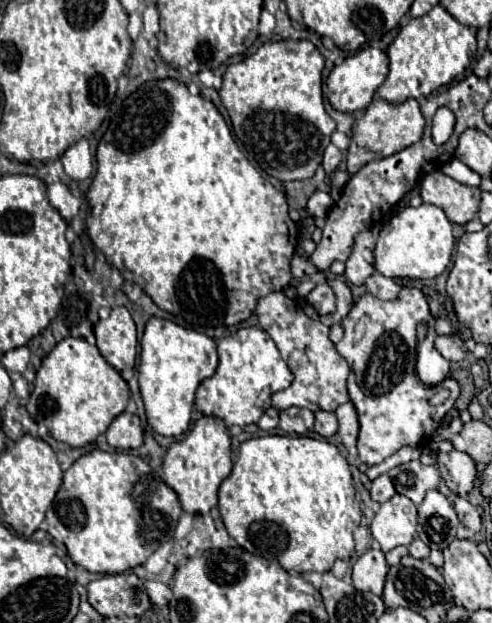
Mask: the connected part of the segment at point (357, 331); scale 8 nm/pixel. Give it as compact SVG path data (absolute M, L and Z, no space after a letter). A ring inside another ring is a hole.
M402 288L400 296L392 302L364 294L342 320L344 338L336 344L336 348L346 358L346 362L350 360L350 368L362 390L360 400L352 402L360 416L358 452L360 460L368 466L384 462L402 446L422 448L434 436L442 418L452 410L460 396L460 386L456 380L444 380L438 386L426 386L416 376L416 326L420 322L433 325L434 321L428 310L428 302L418 288ZM440 388L448 388L450 398L442 406L432 408L428 398Z

